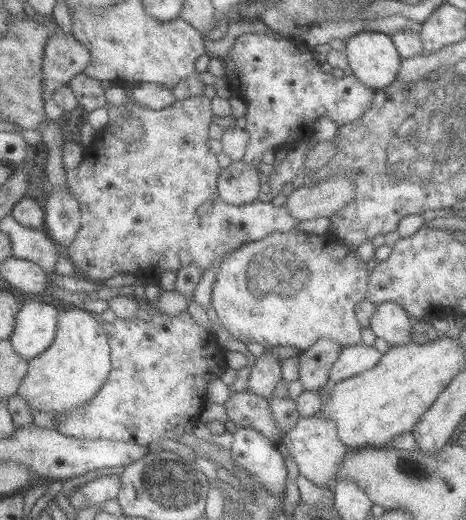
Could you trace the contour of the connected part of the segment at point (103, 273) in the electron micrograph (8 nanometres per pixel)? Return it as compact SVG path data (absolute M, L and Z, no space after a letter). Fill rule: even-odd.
M197 96L187 100L178 100L175 104L170 107L155 110L141 103L135 102L131 107L130 114L137 119L141 119L143 123L143 129L145 129L145 134L141 140L135 140L131 142L131 145L127 145L127 142L119 142L119 139L115 139L112 135L112 129L108 129L106 132L105 142L109 145L107 147L95 147L95 157L87 157L85 163L79 167L79 169L67 170L67 183L71 188L71 193L79 200L82 209L82 227L77 234L77 239L75 242L65 250L66 256L72 261L75 268L78 269L81 275L87 275L92 280L103 282L106 279L111 279L115 277L118 273L129 272L135 276L147 275L163 275L167 270L178 270L184 267L189 267L189 265L197 265L203 269L203 271L210 270L212 265L225 257L225 254L229 251L236 251L243 245L251 243L253 241L263 240L276 232L281 232L285 234L287 232L294 231L295 227L300 228L301 221L298 221L296 217L291 215L289 208L286 204L280 203L279 208L273 201L263 202L255 201L255 204L245 205L245 206L234 206L233 204L227 203L221 196L218 188L218 183L220 182L220 176L223 174L224 169L221 169L219 165L219 159L217 159L216 151L212 151L209 147L209 140L211 140L211 135L209 135L209 127L211 123L215 123L216 117L212 111L212 99L204 96ZM205 203L213 203L213 206L209 212L205 215L197 215L197 209Z

